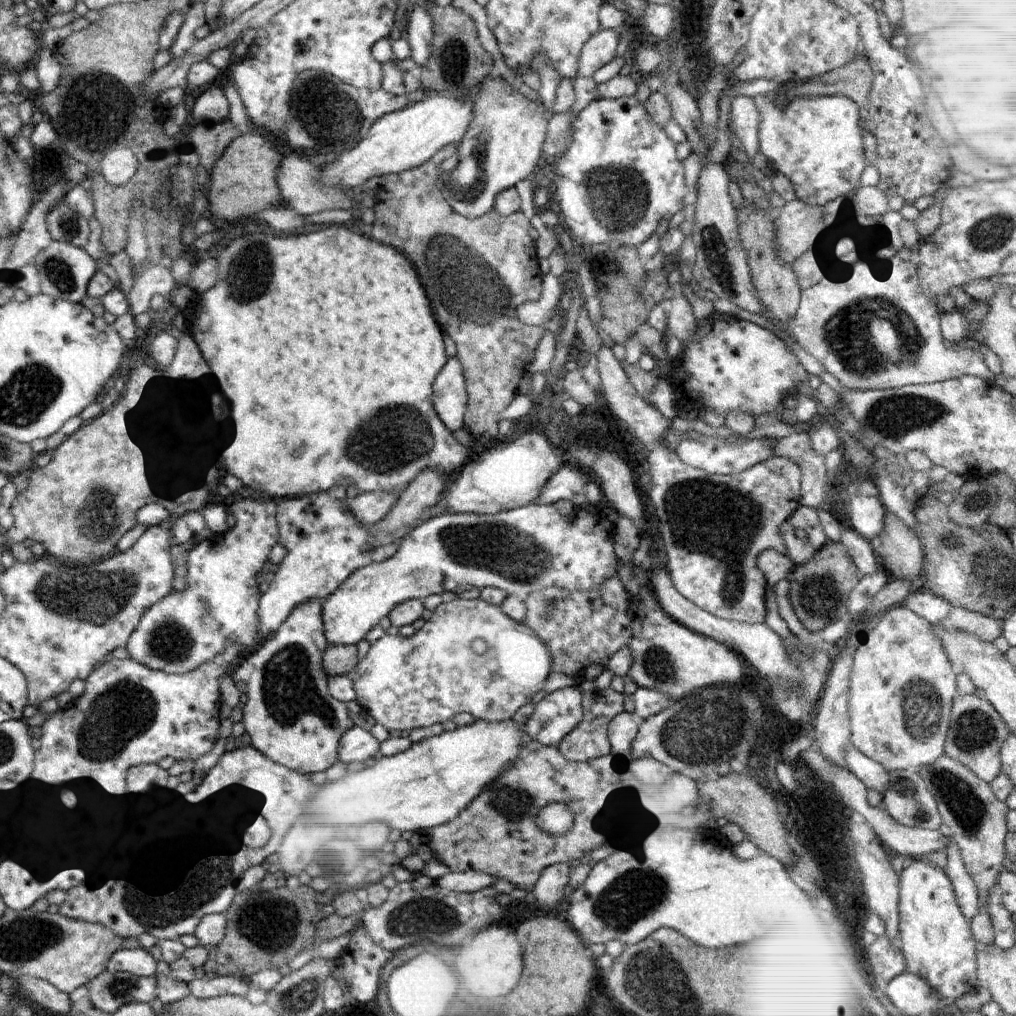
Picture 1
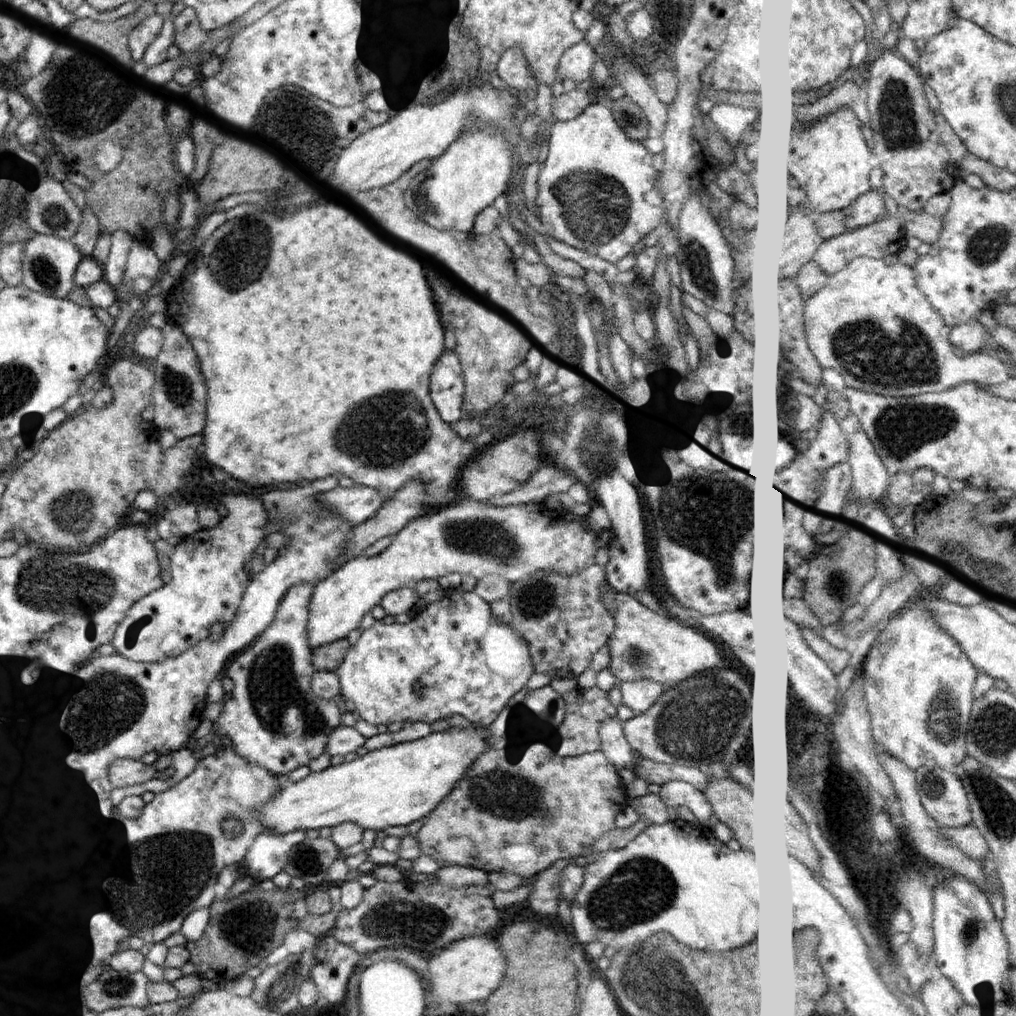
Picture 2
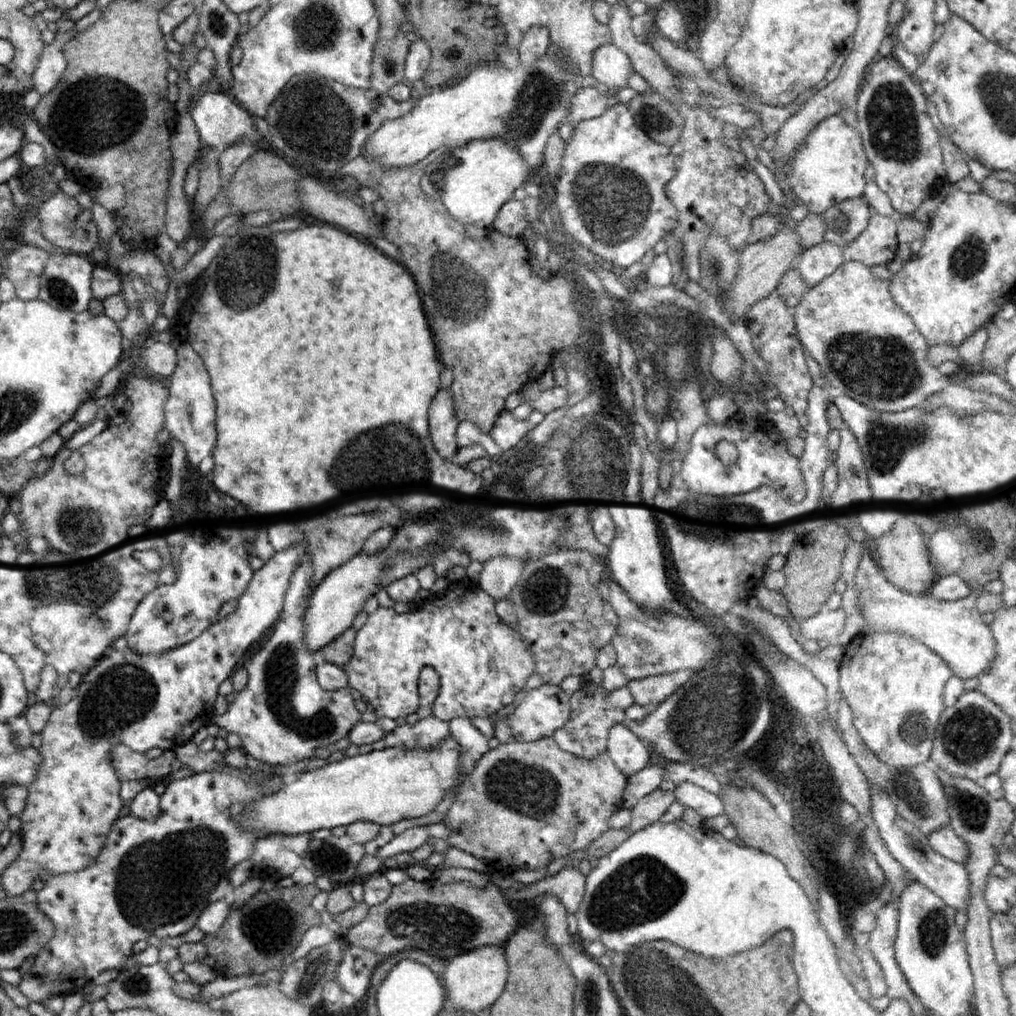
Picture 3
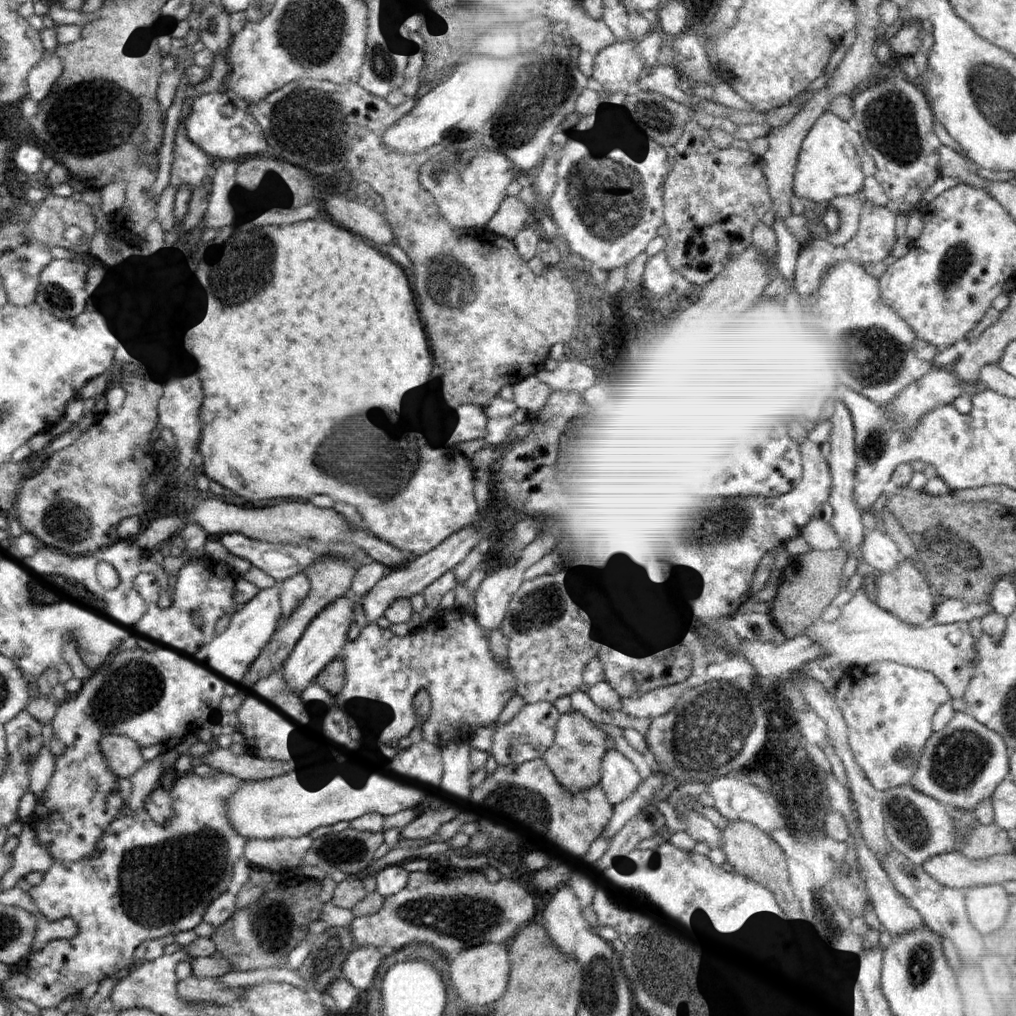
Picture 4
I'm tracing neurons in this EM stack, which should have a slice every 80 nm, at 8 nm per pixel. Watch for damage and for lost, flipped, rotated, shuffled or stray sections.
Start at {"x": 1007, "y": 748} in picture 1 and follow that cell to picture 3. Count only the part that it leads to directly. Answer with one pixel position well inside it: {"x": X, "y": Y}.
{"x": 1015, "y": 773}

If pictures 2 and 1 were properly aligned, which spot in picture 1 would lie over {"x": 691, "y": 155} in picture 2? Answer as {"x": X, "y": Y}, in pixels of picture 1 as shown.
{"x": 712, "y": 148}

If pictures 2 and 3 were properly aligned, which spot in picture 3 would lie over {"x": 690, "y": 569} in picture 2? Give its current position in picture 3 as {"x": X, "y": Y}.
{"x": 700, "y": 564}

